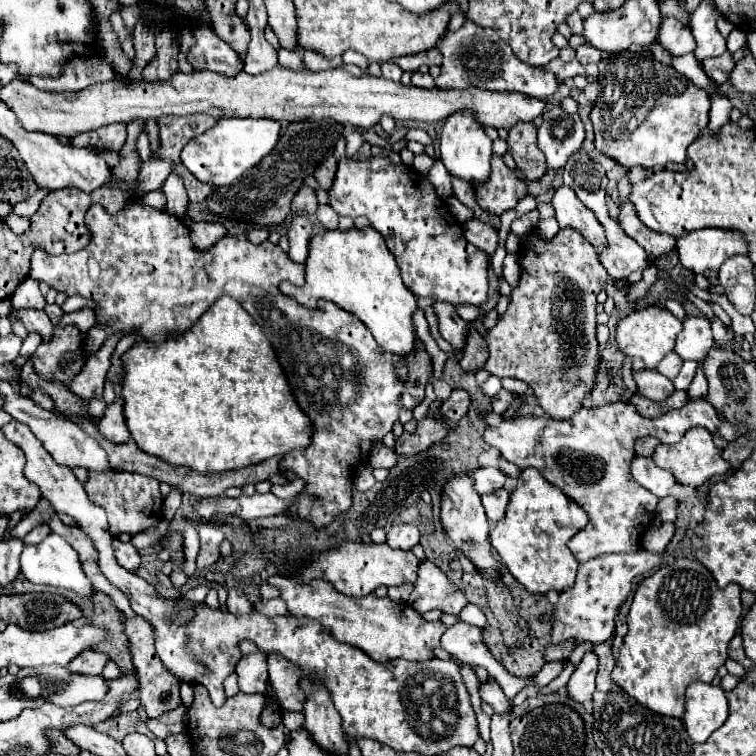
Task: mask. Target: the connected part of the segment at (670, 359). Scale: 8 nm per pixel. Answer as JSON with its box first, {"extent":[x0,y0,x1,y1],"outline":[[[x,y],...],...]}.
{"extent":[656,351,682,379],"outline":[[[670,351],[670,353],[658,363],[656,369],[658,369],[662,375],[666,375],[668,379],[674,379],[674,377],[678,375],[680,367],[682,367],[682,359],[680,359],[680,355],[674,353],[674,351]]]}

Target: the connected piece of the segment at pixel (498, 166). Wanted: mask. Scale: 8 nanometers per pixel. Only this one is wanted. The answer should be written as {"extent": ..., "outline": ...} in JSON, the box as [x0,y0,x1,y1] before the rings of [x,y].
{"extent":[474,155,528,215],"outline":[[[492,155],[492,171],[484,183],[474,183],[478,205],[490,215],[502,215],[528,193],[528,183],[508,169],[502,157]]]}

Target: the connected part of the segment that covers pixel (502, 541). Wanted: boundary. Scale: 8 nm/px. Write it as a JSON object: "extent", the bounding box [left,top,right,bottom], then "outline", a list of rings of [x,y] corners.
{"extent":[490,469,588,595],"outline":[[[524,469],[518,475],[516,489],[510,493],[506,517],[490,531],[490,543],[514,579],[532,595],[546,595],[552,589],[562,593],[574,585],[578,569],[578,561],[566,543],[586,523],[588,517],[578,503],[562,495],[552,483],[546,483],[538,469]]]}

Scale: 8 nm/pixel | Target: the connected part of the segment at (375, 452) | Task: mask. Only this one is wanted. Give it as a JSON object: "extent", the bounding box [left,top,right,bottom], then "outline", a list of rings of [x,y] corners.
{"extent":[370,443,396,469],"outline":[[[374,443],[372,445],[372,451],[370,451],[370,465],[372,467],[384,467],[384,469],[390,469],[394,463],[396,463],[396,453],[394,449],[386,447],[384,443]]]}

